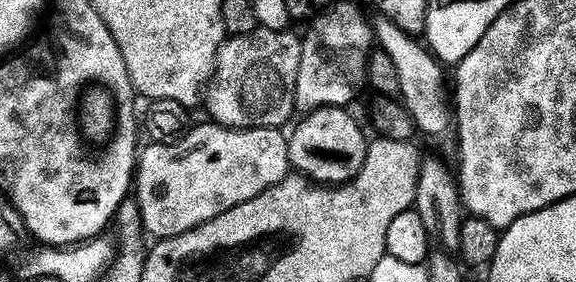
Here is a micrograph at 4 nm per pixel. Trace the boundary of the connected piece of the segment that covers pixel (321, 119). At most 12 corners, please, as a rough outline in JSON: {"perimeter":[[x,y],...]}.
{"perimeter":[[336,105],[305,113],[289,165],[313,183],[352,180],[368,138]]}

